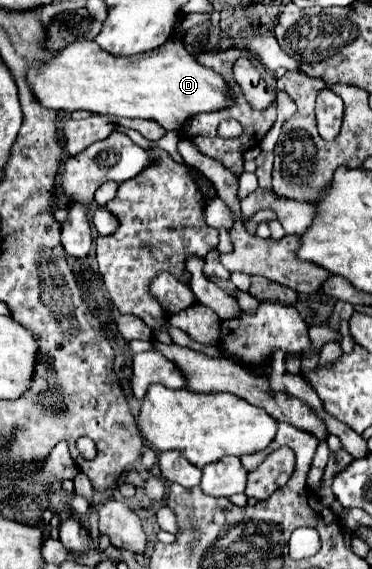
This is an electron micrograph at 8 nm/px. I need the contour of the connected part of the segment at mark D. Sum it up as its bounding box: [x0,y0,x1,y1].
[28,37,232,131]

